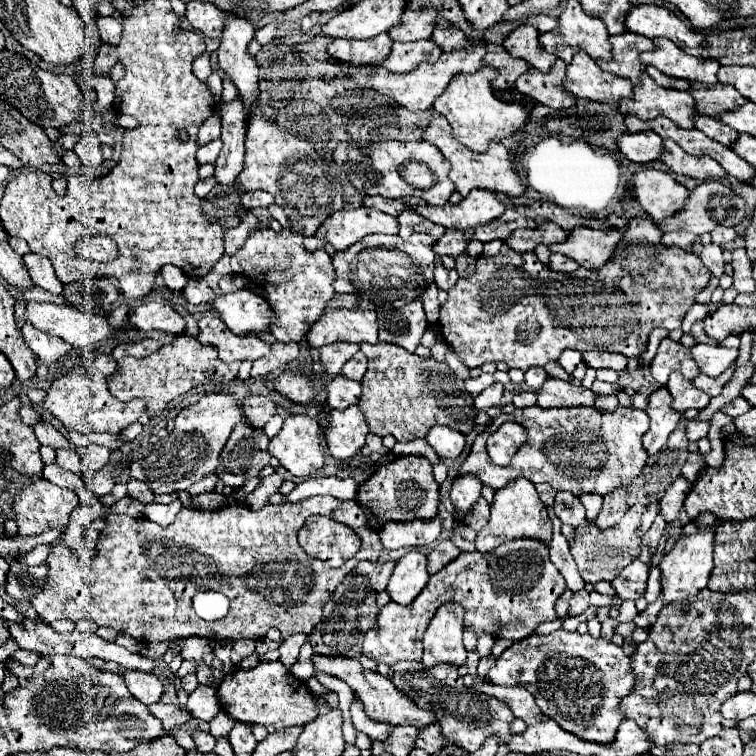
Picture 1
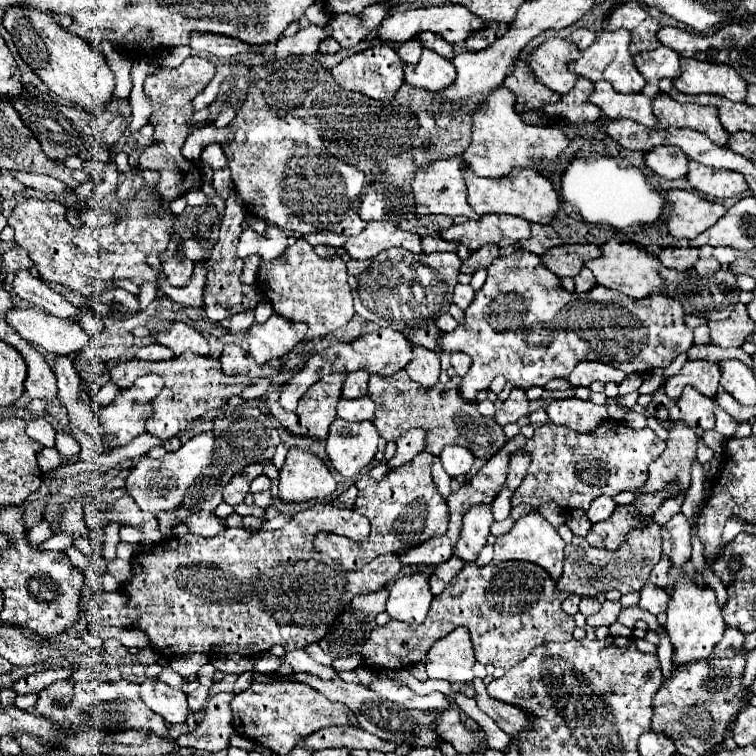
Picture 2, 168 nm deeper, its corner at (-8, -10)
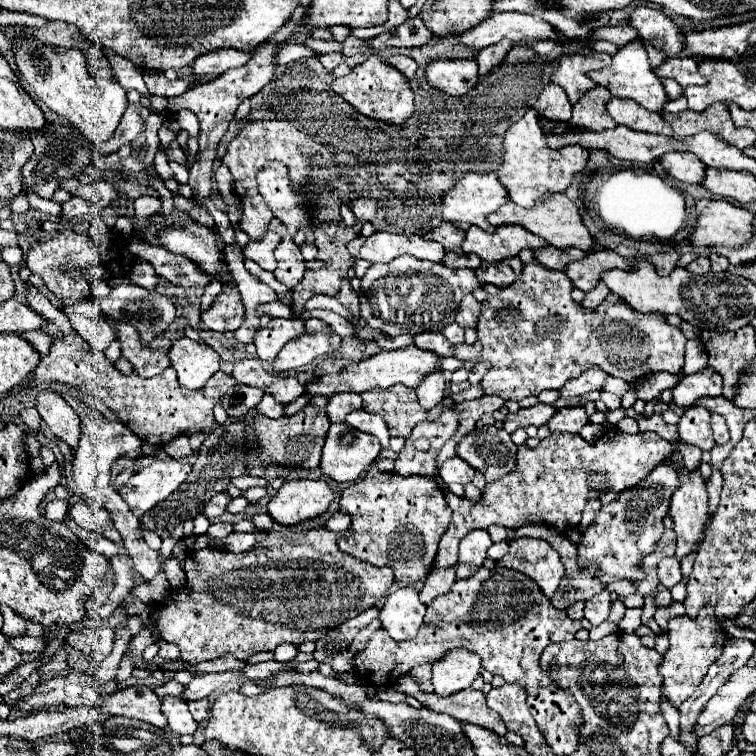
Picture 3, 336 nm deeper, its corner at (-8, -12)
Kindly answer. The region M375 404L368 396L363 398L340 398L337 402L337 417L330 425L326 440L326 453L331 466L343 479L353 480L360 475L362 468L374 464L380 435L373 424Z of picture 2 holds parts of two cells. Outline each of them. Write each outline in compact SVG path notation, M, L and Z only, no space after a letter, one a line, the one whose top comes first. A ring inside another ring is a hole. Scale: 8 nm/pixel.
M368 396L363 398L340 398L337 402L337 418L350 422L373 421L375 404Z
M336 417L325 439L325 452L335 471L354 481L362 468L374 464L380 437L373 421L350 422Z

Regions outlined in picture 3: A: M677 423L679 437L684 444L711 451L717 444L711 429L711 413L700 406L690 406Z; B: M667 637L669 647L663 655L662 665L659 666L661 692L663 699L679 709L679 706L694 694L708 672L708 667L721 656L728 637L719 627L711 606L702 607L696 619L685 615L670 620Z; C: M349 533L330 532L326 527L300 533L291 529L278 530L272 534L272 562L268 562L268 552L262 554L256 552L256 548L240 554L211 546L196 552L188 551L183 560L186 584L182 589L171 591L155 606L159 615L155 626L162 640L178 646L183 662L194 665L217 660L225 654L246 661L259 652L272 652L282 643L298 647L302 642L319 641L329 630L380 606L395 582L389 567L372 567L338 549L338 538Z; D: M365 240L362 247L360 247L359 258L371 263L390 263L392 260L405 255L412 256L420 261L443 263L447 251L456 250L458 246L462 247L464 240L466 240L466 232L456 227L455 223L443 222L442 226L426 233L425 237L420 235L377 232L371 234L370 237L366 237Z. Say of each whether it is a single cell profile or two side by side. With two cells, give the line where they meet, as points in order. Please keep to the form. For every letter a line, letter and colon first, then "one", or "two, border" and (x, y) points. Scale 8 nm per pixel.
A: one
B: one
C: one
D: two, border (424, 237), (439, 242), (447, 250)

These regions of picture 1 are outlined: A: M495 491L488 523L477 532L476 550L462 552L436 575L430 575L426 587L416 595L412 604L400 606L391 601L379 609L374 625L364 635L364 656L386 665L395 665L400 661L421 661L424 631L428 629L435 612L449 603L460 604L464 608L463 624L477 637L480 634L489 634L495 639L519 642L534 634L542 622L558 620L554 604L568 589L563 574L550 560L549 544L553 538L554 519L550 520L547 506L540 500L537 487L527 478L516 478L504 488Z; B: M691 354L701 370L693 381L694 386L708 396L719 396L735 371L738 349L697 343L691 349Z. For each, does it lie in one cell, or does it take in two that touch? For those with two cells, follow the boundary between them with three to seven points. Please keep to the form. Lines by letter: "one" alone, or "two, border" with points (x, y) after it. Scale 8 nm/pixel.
A: two, border (548, 545), (538, 539), (519, 538), (505, 541), (487, 552), (476, 550)
B: two, border (734, 363), (716, 376), (701, 373)

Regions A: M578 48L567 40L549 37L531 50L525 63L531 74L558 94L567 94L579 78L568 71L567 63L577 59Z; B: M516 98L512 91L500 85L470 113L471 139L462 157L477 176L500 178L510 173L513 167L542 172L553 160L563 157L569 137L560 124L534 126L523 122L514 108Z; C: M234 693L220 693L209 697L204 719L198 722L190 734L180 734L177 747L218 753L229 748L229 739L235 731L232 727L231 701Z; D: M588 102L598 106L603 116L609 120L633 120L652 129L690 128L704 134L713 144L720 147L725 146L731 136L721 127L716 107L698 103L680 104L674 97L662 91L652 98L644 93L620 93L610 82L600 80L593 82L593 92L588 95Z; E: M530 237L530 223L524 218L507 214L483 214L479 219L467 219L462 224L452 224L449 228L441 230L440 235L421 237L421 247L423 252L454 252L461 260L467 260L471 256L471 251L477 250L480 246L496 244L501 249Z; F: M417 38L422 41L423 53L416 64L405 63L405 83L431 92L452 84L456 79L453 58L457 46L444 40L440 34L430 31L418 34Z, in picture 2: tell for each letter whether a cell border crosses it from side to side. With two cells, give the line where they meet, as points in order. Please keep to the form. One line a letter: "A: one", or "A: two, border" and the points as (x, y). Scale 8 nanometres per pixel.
A: one
B: one
C: one
D: two, border (652, 98), (651, 107), (652, 113), (656, 118), (656, 127)
E: two, border (439, 235), (451, 241), (459, 241), (470, 251)
F: two, border (423, 49), (432, 49), (452, 61)

